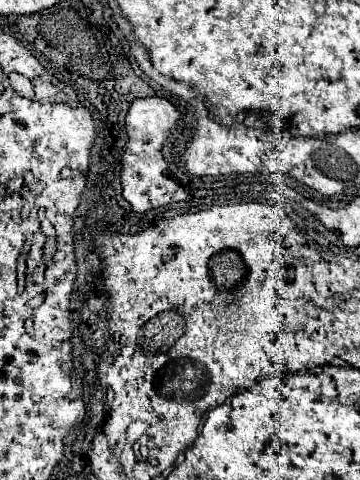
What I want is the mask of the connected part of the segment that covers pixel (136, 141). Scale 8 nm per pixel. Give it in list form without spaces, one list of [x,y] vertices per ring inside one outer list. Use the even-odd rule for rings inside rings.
[[[140,98],[134,100],[128,116],[126,116],[126,130],[128,130],[128,146],[122,156],[122,188],[124,198],[130,202],[134,212],[148,212],[158,206],[168,206],[172,202],[186,202],[196,196],[196,192],[190,192],[182,188],[170,174],[166,174],[168,162],[162,156],[162,146],[170,132],[176,128],[180,118],[180,112],[174,104],[170,104],[166,98]]]

